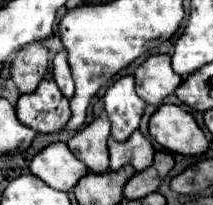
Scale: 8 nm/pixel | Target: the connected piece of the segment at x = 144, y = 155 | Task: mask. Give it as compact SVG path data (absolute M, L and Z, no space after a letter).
M136 130L126 142L116 142L114 138L110 138L108 152L110 152L110 170L118 170L126 164L132 164L136 170L144 170L152 164L154 158L154 146L150 144L150 140L142 136L140 130Z

